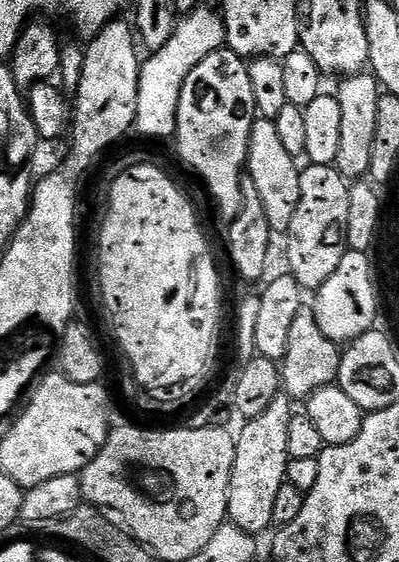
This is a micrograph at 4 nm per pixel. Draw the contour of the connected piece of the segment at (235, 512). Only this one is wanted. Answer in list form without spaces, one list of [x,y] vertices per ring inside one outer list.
[[[280,394],[278,398],[256,420],[246,421],[243,429],[237,432],[235,445],[235,461],[233,462],[233,474],[229,482],[229,494],[227,495],[227,515],[230,523],[236,524],[241,530],[252,534],[260,534],[266,528],[272,527],[273,505],[277,503],[277,490],[287,479],[287,443],[289,442],[289,422],[293,415],[292,401],[286,395]]]

